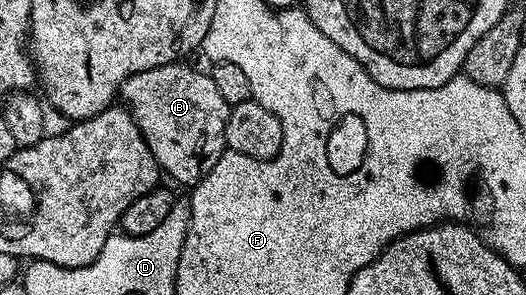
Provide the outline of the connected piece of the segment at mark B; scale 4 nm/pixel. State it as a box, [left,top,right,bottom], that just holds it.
[119,62,231,186]

